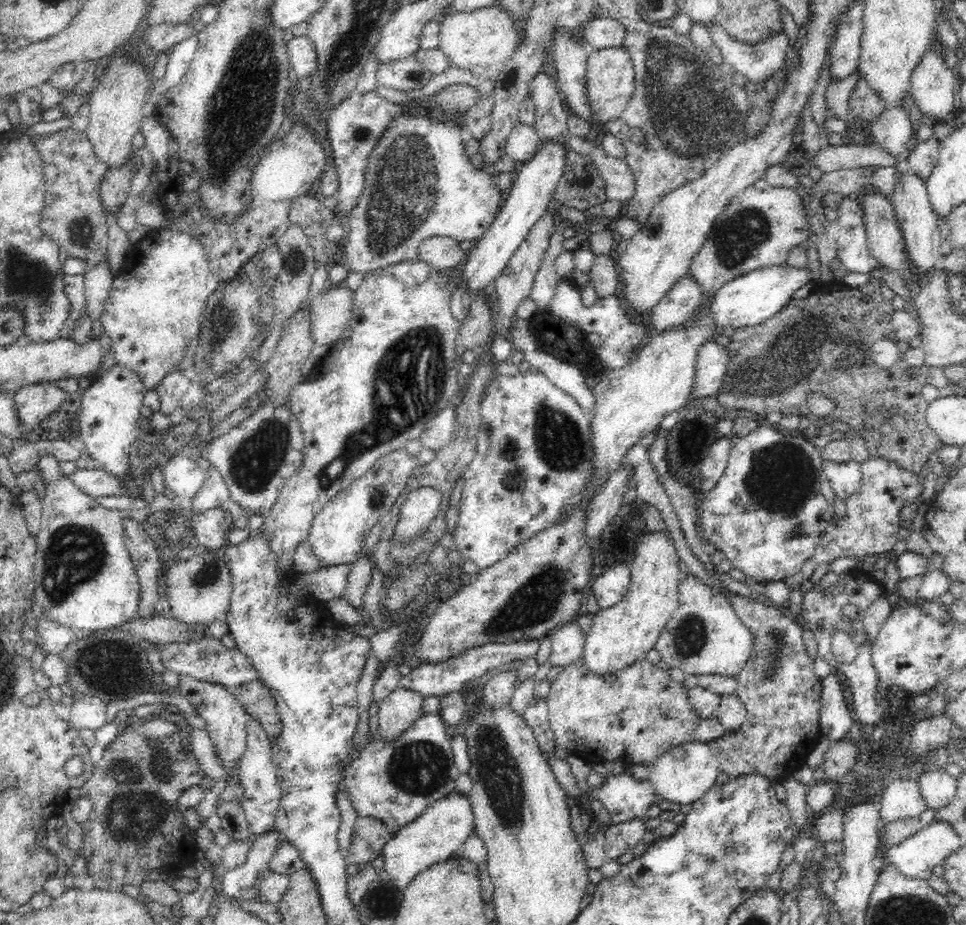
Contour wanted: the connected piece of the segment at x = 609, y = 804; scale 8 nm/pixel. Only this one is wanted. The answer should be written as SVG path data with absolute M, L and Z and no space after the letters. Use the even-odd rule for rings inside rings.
M628 773L612 775L604 778L600 788L592 788L589 796L600 800L610 813L610 822L620 824L638 818L646 822L648 817L656 810L659 799L654 794L652 783L632 778Z

